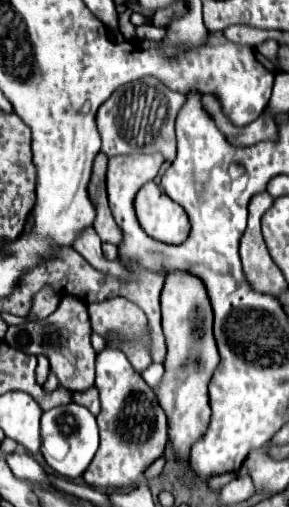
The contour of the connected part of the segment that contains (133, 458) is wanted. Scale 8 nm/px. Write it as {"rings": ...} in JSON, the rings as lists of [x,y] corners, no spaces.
{"rings":[[[106,346],[102,352],[96,354],[96,388],[100,392],[102,410],[98,414],[98,428],[100,428],[100,448],[96,458],[92,458],[88,470],[82,474],[86,484],[92,488],[130,488],[142,478],[144,470],[162,456],[168,434],[166,434],[166,414],[160,408],[154,390],[142,380],[142,376],[132,368],[128,358],[122,350]]]}

